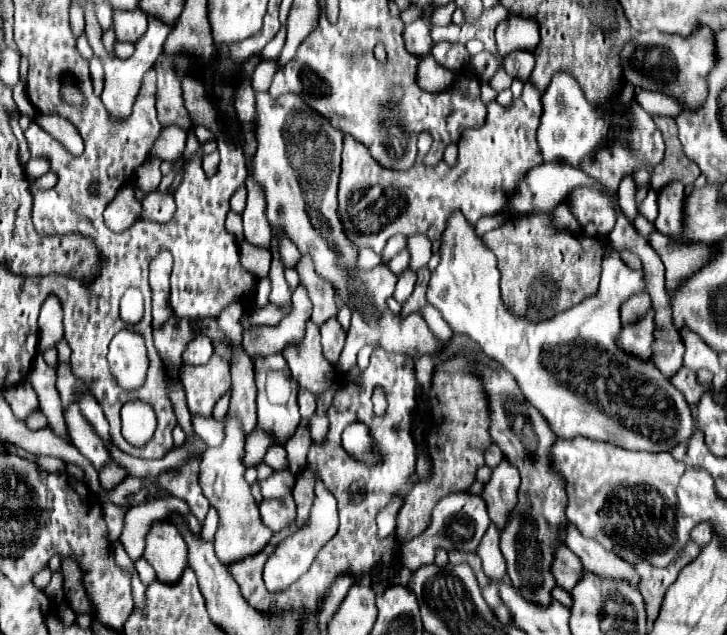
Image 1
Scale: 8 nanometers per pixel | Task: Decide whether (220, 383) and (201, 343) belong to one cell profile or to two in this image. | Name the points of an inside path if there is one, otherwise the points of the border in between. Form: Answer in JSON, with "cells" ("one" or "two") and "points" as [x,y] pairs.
{"cells":"two","points":[[183,363],[187,363],[193,366],[205,365],[210,360],[210,357],[212,357],[215,350]]}

